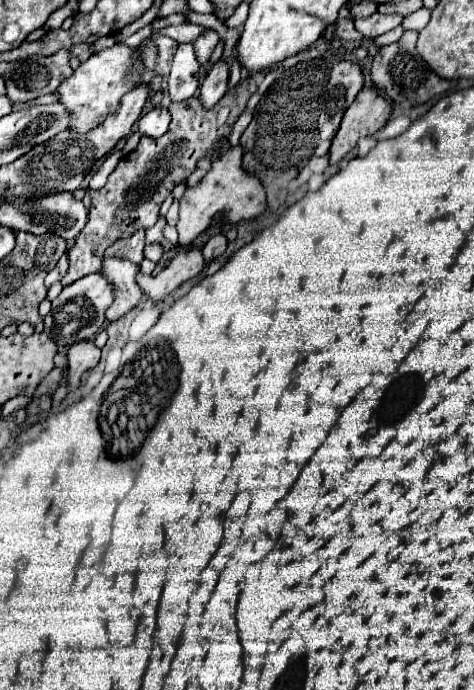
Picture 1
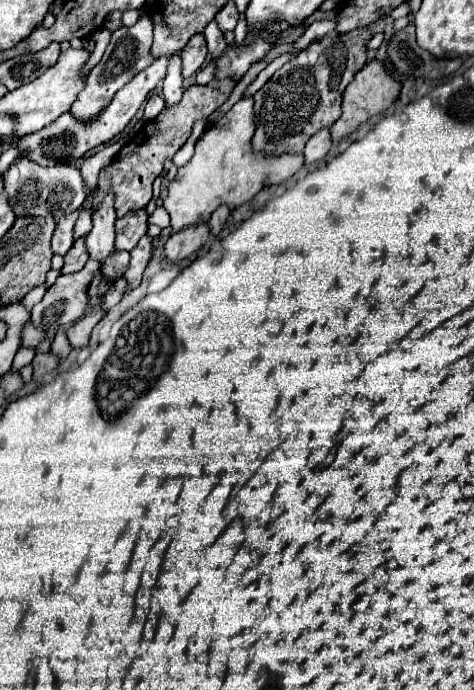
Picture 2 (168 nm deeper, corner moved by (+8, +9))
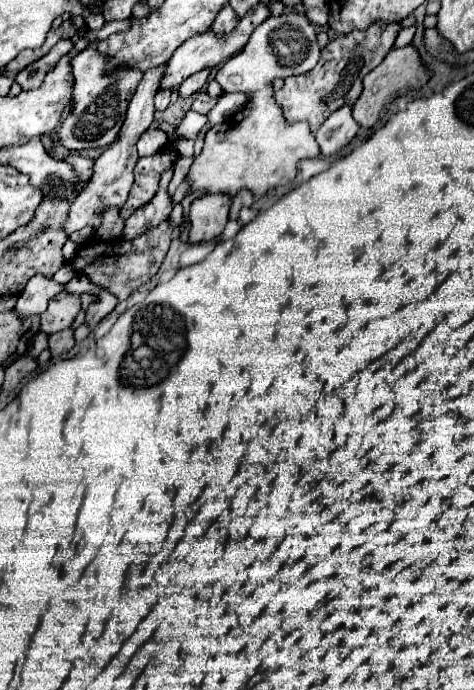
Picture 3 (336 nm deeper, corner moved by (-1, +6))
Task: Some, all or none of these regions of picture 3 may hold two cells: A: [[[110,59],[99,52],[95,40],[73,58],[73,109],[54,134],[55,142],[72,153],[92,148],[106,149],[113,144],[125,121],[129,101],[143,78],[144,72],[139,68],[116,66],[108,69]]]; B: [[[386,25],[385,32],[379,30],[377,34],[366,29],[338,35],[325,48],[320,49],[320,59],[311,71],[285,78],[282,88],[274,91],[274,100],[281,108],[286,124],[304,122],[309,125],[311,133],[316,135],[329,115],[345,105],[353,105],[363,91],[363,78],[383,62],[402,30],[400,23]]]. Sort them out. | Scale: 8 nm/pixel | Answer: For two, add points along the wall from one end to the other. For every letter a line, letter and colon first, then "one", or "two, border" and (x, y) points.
A: one
B: one

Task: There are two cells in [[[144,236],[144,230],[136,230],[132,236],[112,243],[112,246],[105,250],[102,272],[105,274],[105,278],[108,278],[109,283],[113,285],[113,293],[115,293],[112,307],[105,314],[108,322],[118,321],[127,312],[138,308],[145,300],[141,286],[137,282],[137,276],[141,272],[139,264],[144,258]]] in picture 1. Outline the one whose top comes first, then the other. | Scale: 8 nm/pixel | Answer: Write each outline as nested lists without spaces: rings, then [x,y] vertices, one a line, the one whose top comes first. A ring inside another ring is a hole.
[[[136,230],[132,236],[122,238],[112,243],[112,246],[105,250],[104,257],[129,259],[133,264],[140,264],[143,261],[143,250],[145,247],[145,231]]]
[[[107,258],[103,262],[102,272],[113,285],[115,293],[112,307],[105,314],[108,322],[118,321],[144,302],[141,286],[137,282],[141,272],[139,264],[133,264],[129,259]]]

